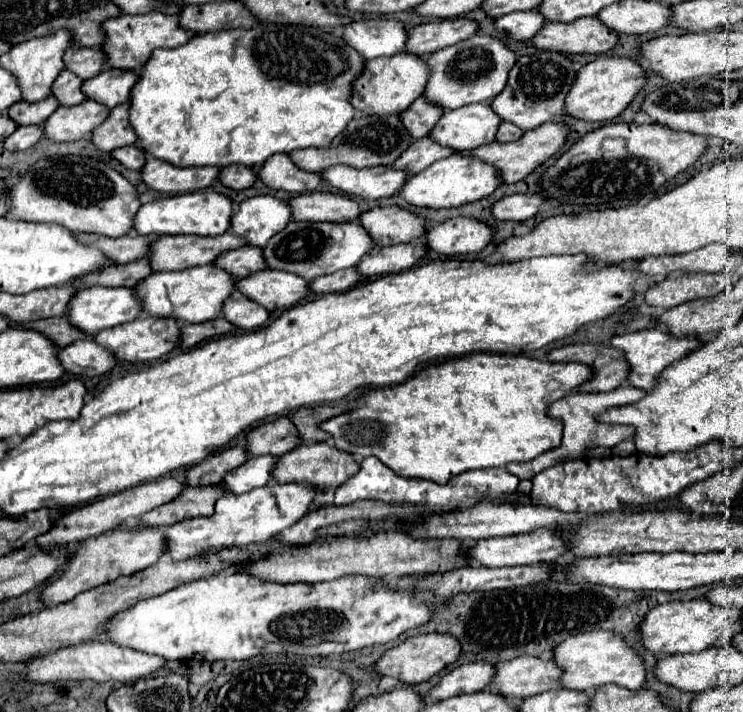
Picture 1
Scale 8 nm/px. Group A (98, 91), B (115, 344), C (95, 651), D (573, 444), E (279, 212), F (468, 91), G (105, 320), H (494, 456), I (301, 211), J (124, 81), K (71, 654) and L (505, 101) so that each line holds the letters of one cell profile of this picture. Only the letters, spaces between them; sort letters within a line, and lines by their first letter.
A J
B
C K
D
E
F
G
H
I
L

